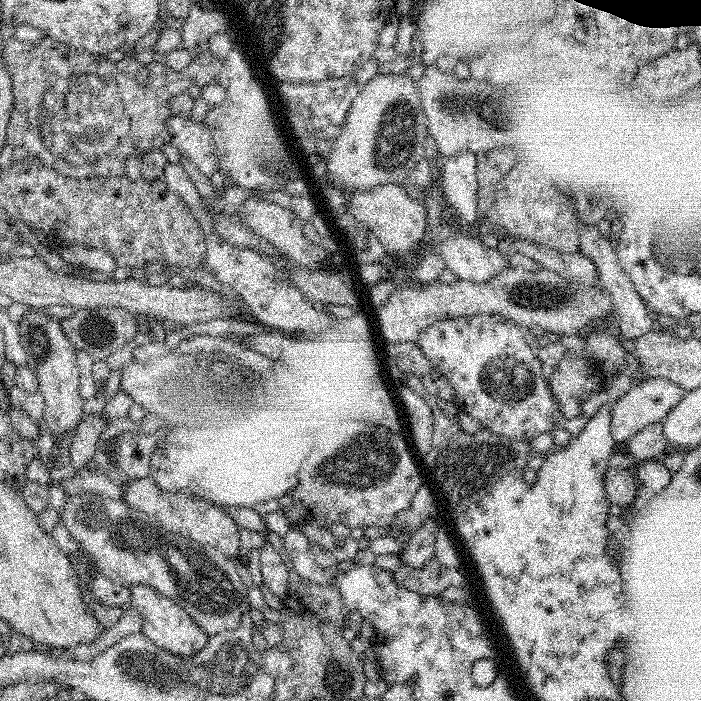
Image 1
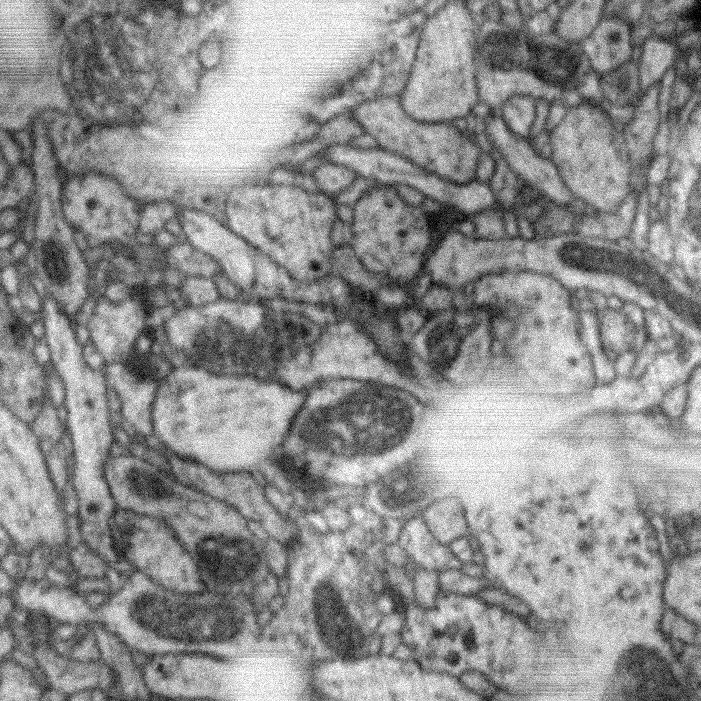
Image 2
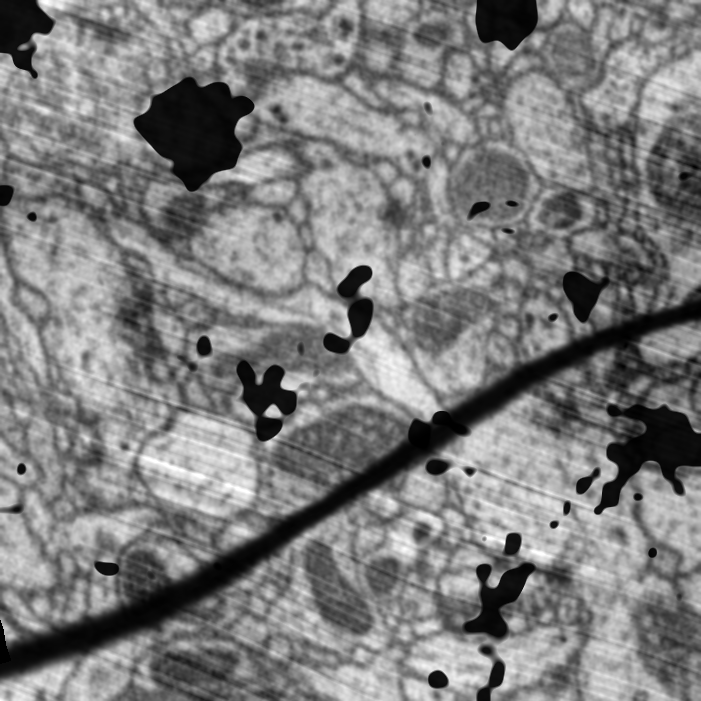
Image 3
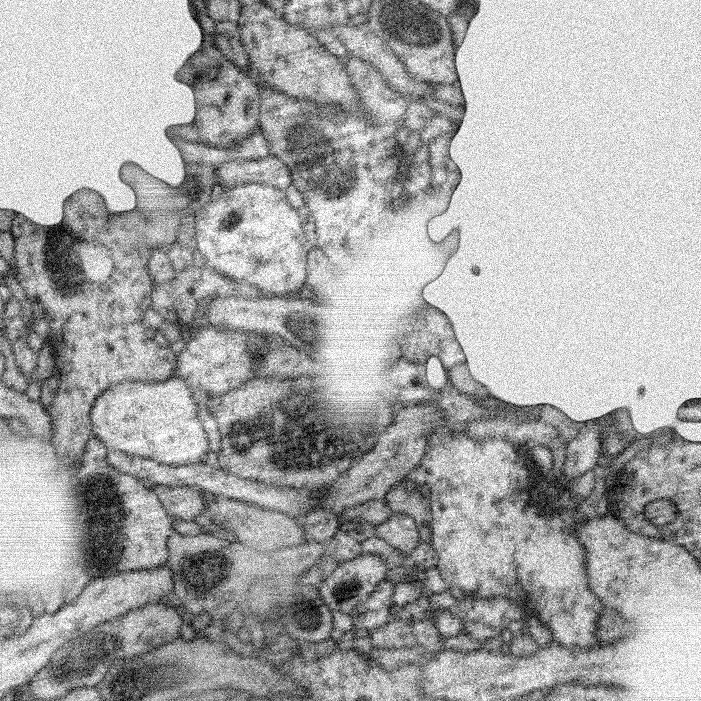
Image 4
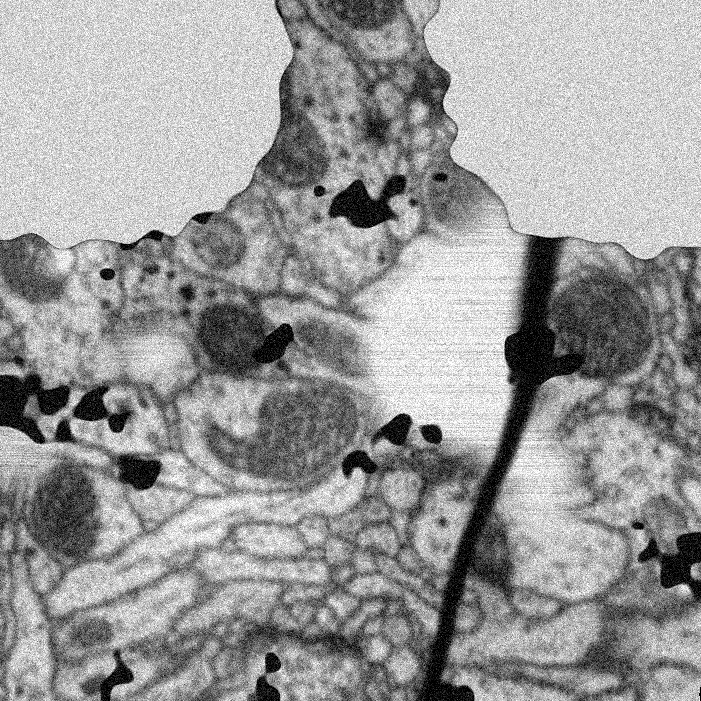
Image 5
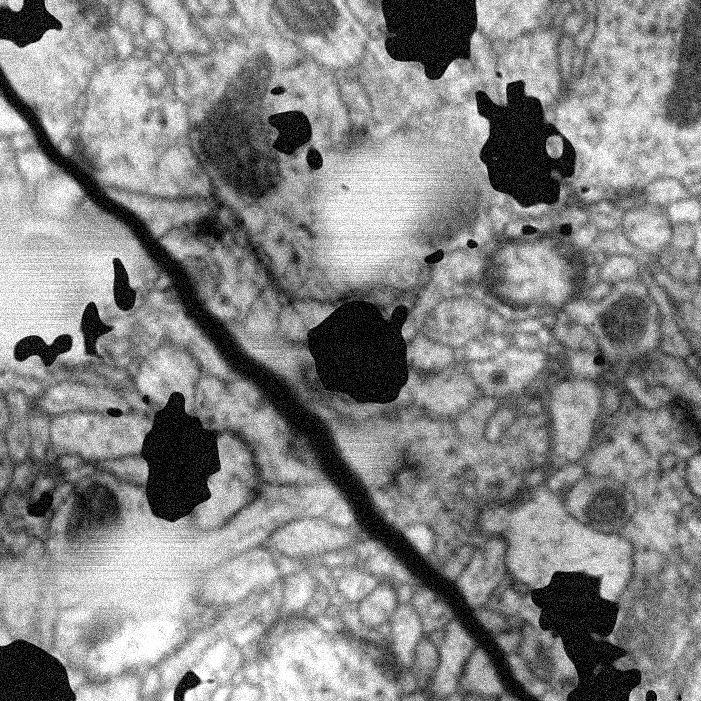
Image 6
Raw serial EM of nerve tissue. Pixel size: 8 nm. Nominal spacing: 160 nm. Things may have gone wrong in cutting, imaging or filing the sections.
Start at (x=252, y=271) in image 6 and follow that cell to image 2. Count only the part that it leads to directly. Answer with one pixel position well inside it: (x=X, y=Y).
(x=294, y=228)

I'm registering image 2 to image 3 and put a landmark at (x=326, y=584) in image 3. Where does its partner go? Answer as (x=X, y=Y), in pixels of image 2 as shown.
(x=325, y=607)

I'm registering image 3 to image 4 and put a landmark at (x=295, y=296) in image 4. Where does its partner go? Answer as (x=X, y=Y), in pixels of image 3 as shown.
(x=307, y=319)

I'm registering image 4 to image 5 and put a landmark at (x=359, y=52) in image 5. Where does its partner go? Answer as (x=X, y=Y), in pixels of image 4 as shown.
(x=394, y=65)

